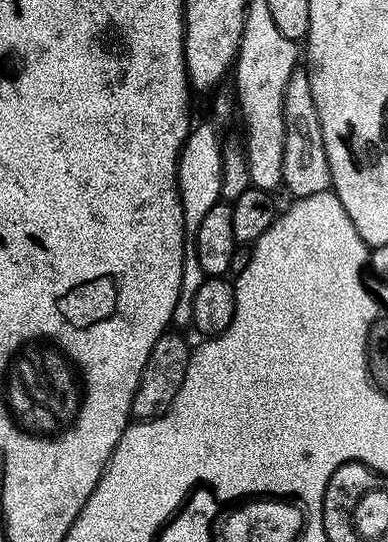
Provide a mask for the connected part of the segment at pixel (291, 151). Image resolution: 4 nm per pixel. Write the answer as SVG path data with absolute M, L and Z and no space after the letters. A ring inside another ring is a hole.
M297 69L287 86L284 99L285 149L283 151L282 183L293 198L305 198L327 192L332 186L329 163L326 159L321 120L310 90L305 70Z

